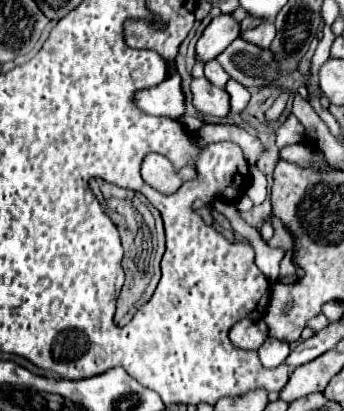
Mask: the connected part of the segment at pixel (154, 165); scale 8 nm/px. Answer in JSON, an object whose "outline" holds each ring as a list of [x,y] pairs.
{"outline":[[[148,154],[142,162],[142,178],[158,192],[176,192],[182,180],[198,178],[198,172],[192,166],[184,166],[175,171],[164,156]]]}

